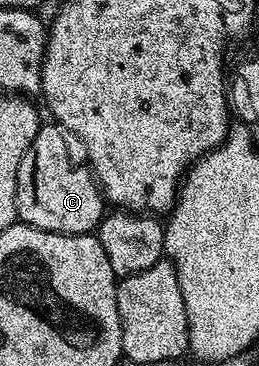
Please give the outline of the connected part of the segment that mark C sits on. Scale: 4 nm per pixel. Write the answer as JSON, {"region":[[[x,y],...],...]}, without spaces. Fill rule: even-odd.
{"region":[[[49,124],[38,128],[32,147],[28,147],[28,151],[24,151],[24,159],[20,159],[16,179],[18,221],[53,233],[93,234],[108,209],[102,187],[85,164],[77,165],[70,158],[67,134],[57,124]]]}

